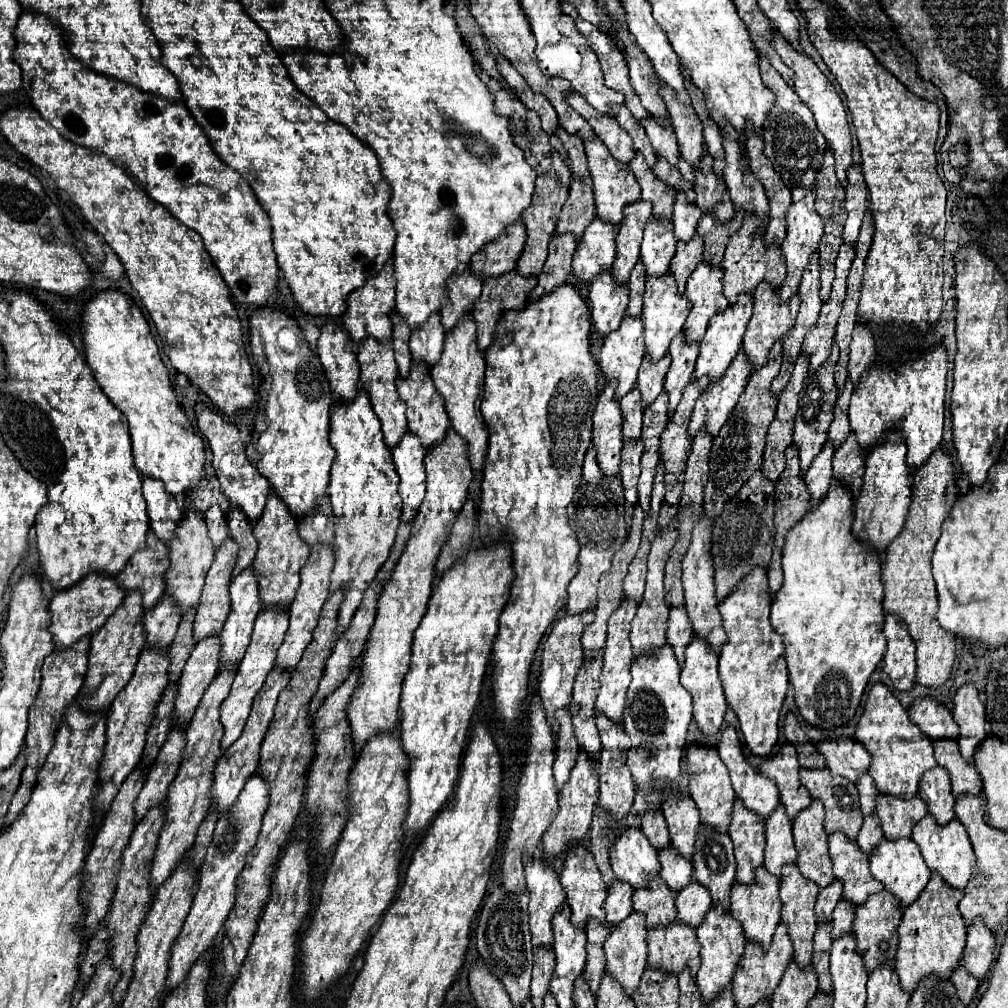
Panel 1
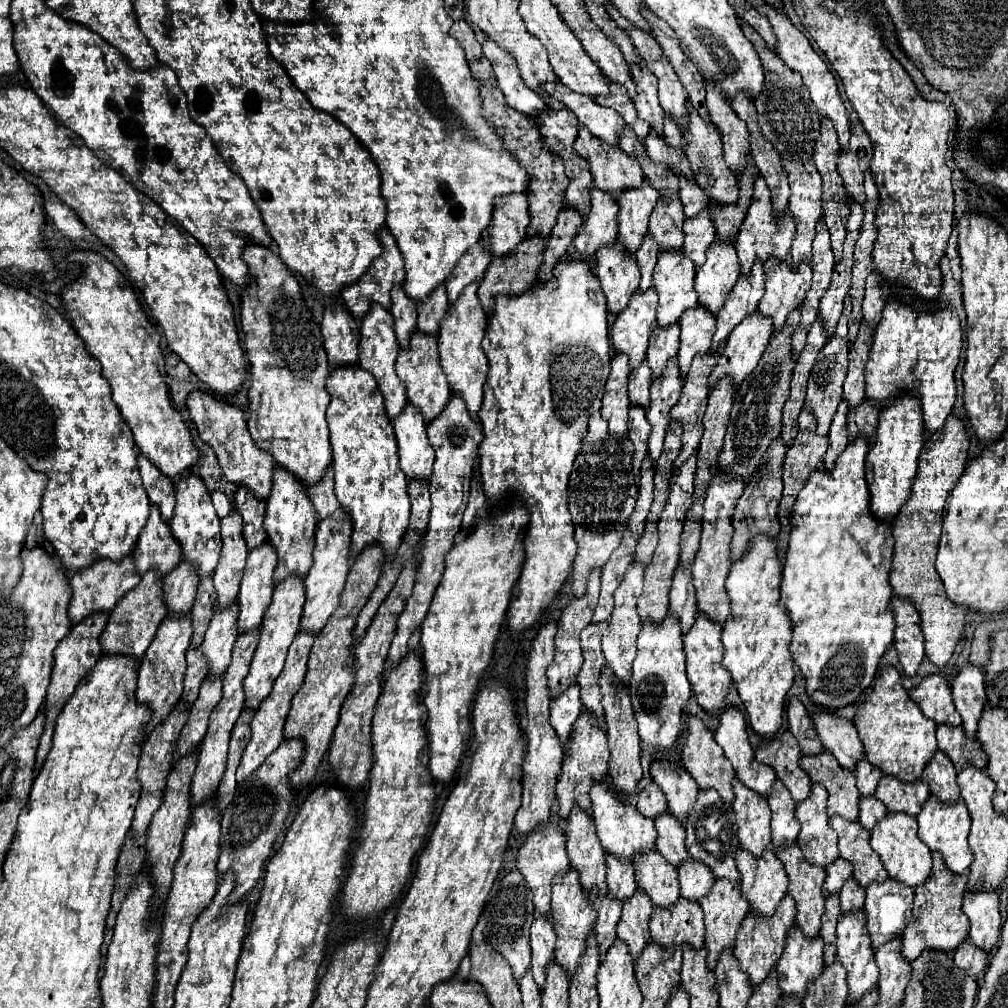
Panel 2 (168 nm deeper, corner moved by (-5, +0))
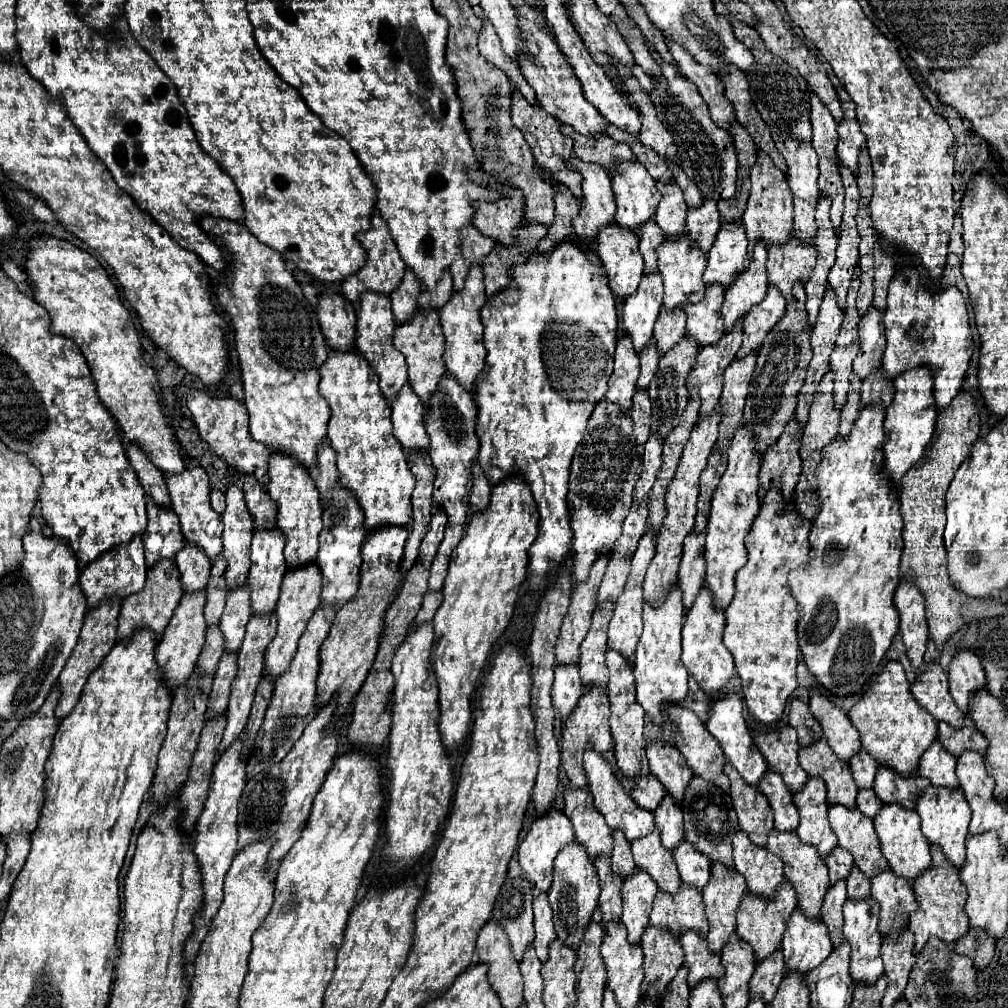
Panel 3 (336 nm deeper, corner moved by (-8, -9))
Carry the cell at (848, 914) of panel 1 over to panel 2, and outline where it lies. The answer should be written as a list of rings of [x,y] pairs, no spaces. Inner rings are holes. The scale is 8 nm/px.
[[[849,878],[839,894],[841,898],[841,910],[843,914],[849,914],[849,912],[855,912],[863,906],[865,902],[865,888],[861,888],[859,884],[855,884],[853,878]]]

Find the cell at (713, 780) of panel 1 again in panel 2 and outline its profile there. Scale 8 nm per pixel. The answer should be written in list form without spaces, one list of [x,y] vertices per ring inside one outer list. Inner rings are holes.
[[[689,716],[689,718],[685,720],[683,766],[685,766],[685,770],[695,778],[695,782],[697,782],[697,786],[699,786],[701,790],[713,788],[713,790],[719,792],[719,796],[721,796],[721,800],[723,800],[725,804],[733,804],[735,794],[733,794],[731,784],[733,784],[733,780],[735,780],[735,770],[733,770],[733,766],[729,764],[729,760],[725,758],[723,748],[715,742],[713,732],[711,732],[699,718],[693,718],[693,716]]]

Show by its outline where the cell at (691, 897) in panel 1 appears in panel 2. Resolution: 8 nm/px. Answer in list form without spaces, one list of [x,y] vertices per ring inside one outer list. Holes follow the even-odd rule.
[[[687,860],[679,866],[681,896],[689,902],[699,902],[713,888],[715,876],[697,860]]]

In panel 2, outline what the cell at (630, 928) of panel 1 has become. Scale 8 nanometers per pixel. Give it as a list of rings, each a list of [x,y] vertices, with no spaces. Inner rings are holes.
[[[637,890],[629,900],[623,902],[623,914],[617,924],[617,938],[629,946],[629,954],[637,960],[643,948],[651,942],[649,936],[649,918],[653,904],[649,896]]]

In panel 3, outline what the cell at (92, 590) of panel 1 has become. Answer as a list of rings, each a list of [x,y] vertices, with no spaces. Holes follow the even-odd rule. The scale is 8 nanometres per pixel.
[[[136,535],[132,537],[130,543],[106,551],[104,555],[100,555],[100,559],[88,563],[80,573],[80,585],[88,599],[88,607],[96,607],[102,599],[112,599],[112,597],[124,599],[132,593],[138,593],[144,587],[144,581],[146,581],[146,561],[144,561],[142,535]]]

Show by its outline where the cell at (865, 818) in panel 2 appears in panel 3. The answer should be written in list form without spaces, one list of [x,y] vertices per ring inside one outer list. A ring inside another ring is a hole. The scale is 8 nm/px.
[[[860,789],[858,791],[858,799],[856,799],[856,807],[866,815],[866,817],[874,817],[880,807],[882,807],[882,801],[876,797],[874,789]]]

